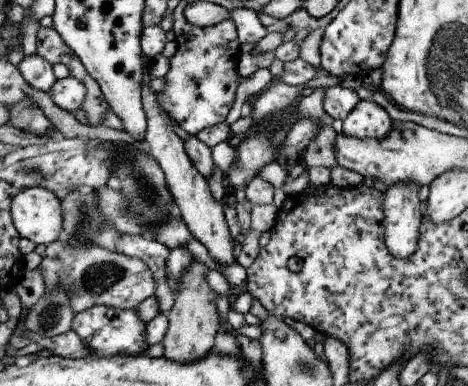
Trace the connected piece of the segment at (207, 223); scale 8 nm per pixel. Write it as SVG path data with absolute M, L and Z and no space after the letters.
M148 59L147 62L145 63L145 77L141 94L147 117L145 141L148 145L148 151L162 168L168 189L181 211L179 214L192 235L207 247L212 259L220 267L228 267L228 265L236 263L238 245L235 245L235 239L232 238L228 230L224 210L222 210L223 203L216 201L212 196L207 179L195 168L195 165L192 165L188 154L185 152L184 141L174 132L170 121L167 119L168 114L160 107L157 93L148 88L151 77L147 71Z

